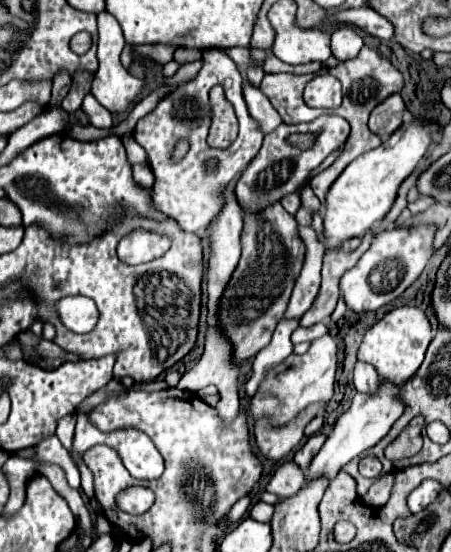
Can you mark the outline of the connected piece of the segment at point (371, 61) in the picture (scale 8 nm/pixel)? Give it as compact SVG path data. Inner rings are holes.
M366 45L360 49L358 57L354 57L354 59L350 59L350 61L344 61L344 63L338 63L338 65L332 67L332 69L324 69L324 73L334 75L334 77L342 83L344 99L342 99L342 105L340 105L336 111L332 111L332 113L338 113L340 117L344 117L344 119L350 123L350 134L345 148L337 160L334 161L326 171L318 173L318 175L310 181L310 187L314 189L314 193L316 193L316 197L318 197L320 201L324 201L326 191L330 189L330 185L336 181L336 177L344 171L344 167L346 167L350 161L354 161L354 159L360 157L362 153L366 153L366 151L370 151L370 149L374 149L374 147L378 147L378 145L382 143L382 139L368 129L368 125L366 125L368 115L370 115L370 111L372 111L380 101L384 101L390 93L400 91L402 85L404 85L402 73L400 73L386 57L382 57L378 51L374 51L374 49L366 47Z

